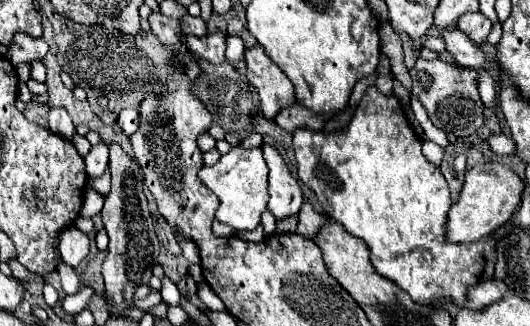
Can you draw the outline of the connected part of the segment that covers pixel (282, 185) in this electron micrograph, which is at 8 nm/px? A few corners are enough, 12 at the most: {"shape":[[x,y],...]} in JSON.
{"shape":[[263,146],[269,166],[267,210],[285,220],[303,196],[279,152]]}

